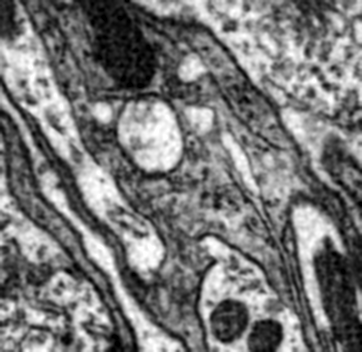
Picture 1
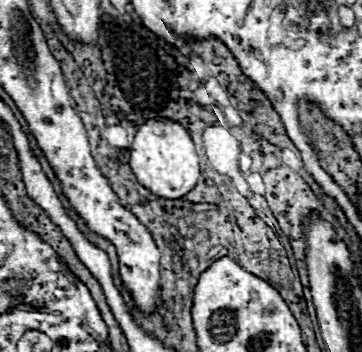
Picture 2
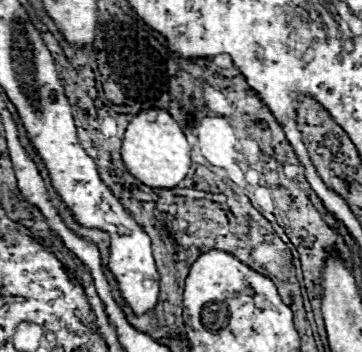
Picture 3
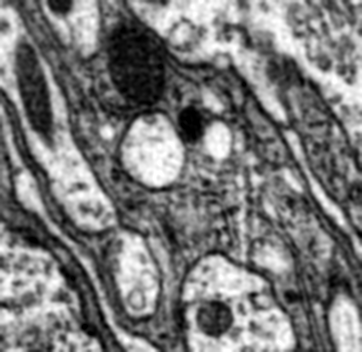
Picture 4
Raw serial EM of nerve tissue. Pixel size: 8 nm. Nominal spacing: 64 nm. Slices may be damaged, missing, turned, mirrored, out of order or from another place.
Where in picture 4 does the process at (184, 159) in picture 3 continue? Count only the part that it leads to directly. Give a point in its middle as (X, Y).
(152, 152)

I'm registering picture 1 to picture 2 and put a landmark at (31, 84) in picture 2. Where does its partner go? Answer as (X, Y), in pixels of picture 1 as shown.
(15, 63)

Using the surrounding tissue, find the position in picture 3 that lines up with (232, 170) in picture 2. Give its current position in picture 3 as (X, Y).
(226, 158)

